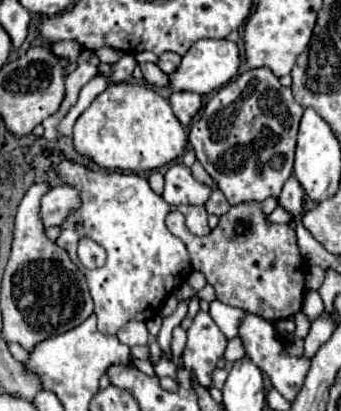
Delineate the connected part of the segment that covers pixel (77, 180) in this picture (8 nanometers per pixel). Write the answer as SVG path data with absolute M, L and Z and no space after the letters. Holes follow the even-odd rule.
M71 160L59 164L59 174L63 174L65 184L81 190L81 208L61 224L57 244L67 250L71 260L87 278L99 330L103 334L117 334L117 330L131 320L147 322L159 314L165 298L179 288L193 270L185 244L167 230L165 216L171 210L179 210L185 216L187 228L195 236L205 236L211 232L207 226L205 206L169 206L149 188L147 178L139 174L109 172L101 168L87 170ZM77 222L81 222L81 226L77 226ZM81 236L93 238L107 250L107 262L103 268L87 270L79 262L77 242Z

